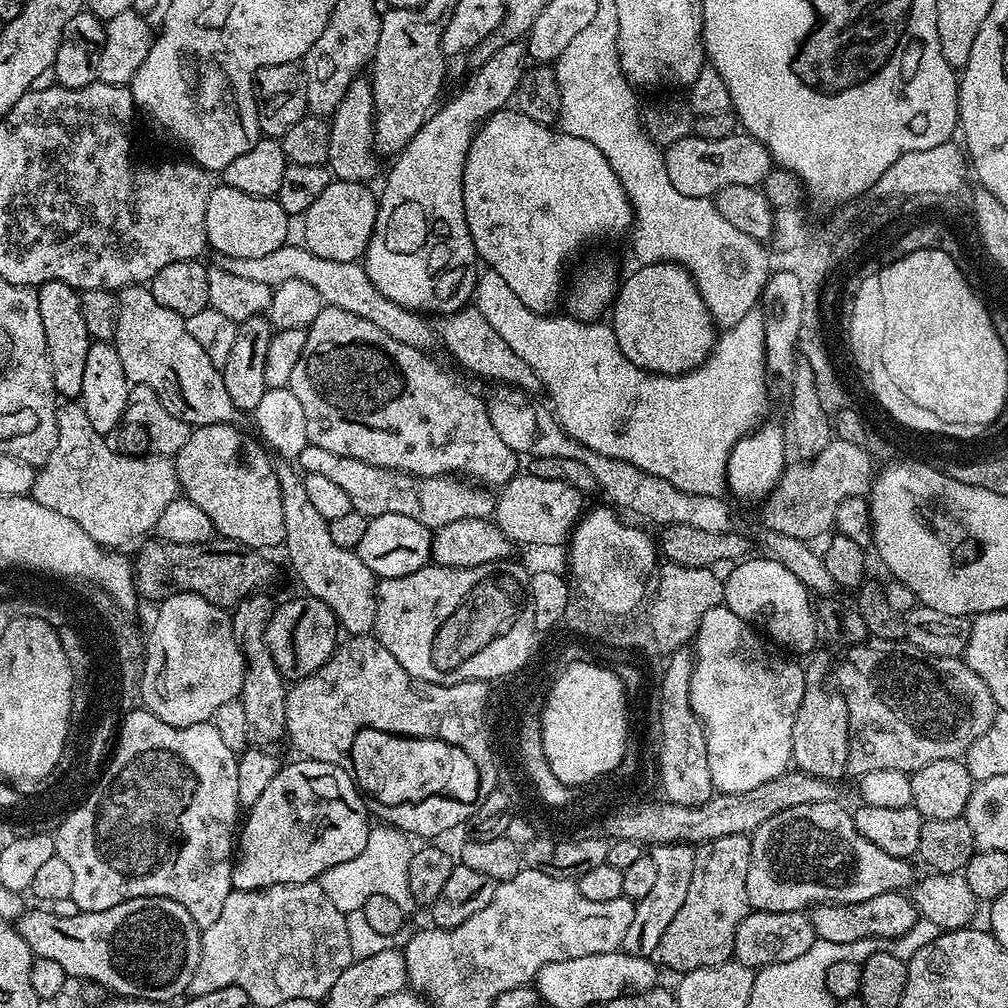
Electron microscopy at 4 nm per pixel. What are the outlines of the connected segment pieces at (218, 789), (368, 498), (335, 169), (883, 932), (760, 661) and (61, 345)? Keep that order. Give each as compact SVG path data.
M141 710L136 714L126 714L120 721L118 735L114 740L114 751L107 761L106 767L101 771L98 783L88 792L84 799L76 804L67 813L65 820L54 829L56 838L56 855L70 866L74 873L74 890L72 897L82 912L101 912L110 910L110 906L118 906L118 902L126 902L130 898L146 898L147 896L161 896L170 898L174 902L182 902L190 918L201 930L209 928L222 914L222 905L226 898L234 891L232 886L232 870L234 867L234 833L238 828L238 817L242 809L238 802L238 756L222 742L222 734L212 723L188 725L185 728L175 728L164 721L160 721L153 713Z
M309 444L298 457L298 468L304 474L322 474L330 478L350 497L352 511L369 518L382 514L406 514L433 530L458 522L458 518L488 518L495 513L496 496L487 487L477 486L455 475L412 476L393 468L374 466L358 458L346 458Z
M357 78L330 117L330 146L326 164L335 179L362 184L375 178L378 159L374 151L375 115L372 85L367 79Z
M903 891L883 892L874 898L866 898L864 902L853 904L818 904L811 909L810 915L817 937L826 942L838 942L839 944L873 938L891 942L897 936L906 935L910 926L914 926L918 919L916 905Z
M723 602L706 610L696 632L690 706L706 734L710 778L717 793L742 794L746 790L755 790L766 782L774 782L774 778L789 771L792 764L794 718L798 718L804 697L804 668L771 652L767 646L761 633L748 621L738 618L738 614Z
M51 280L39 285L35 294L38 298L38 310L42 314L42 330L46 334L46 350L50 358L56 395L60 398L79 397L82 377L86 374L86 354L94 343L82 318L80 292L66 282Z

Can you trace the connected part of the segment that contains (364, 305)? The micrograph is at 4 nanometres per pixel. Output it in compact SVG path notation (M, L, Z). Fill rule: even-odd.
M285 242L278 250L273 250L262 258L230 258L221 252L215 253L215 267L229 271L241 278L262 282L271 288L277 288L282 282L288 282L290 278L298 278L302 282L310 282L325 300L327 305L346 310L356 314L360 318L366 318L368 322L381 327L400 342L406 342L406 338L418 338L426 336L426 332L433 331L433 327L423 321L423 315L413 309L398 306L378 290L369 278L363 265L357 261L334 262L332 259L318 258L307 246L299 243Z

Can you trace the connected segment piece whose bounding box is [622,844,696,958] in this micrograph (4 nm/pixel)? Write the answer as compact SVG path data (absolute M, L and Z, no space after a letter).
M658 844L651 849L650 855L658 869L658 879L650 889L650 894L646 894L646 898L642 898L636 904L634 922L630 922L630 930L626 930L622 948L630 955L652 958L659 953L662 934L666 934L666 926L670 926L674 914L678 914L683 900L686 899L686 890L690 890L696 853L690 844Z

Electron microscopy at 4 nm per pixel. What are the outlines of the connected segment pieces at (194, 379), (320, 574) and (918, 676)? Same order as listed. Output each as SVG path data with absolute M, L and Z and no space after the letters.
M131 284L128 288L119 289L116 298L116 339L114 341L118 350L118 358L122 358L122 370L126 370L126 378L132 384L145 384L150 386L174 414L174 418L186 421L190 426L201 424L231 424L237 419L238 413L234 402L230 402L230 394L226 394L224 385L224 373L216 368L206 350L198 346L186 330L185 317L174 314L174 310L166 310L158 298L154 298L151 287L142 284Z
M288 462L276 464L278 486L282 490L282 512L286 514L286 534L283 547L288 548L288 560L304 583L303 591L330 606L337 625L348 631L349 637L371 633L376 626L377 577L350 548L343 548L330 539L329 520L322 518L306 494L301 473Z
M872 638L867 642L869 644L864 644L865 642L853 643L848 648L850 649L848 652L848 661L837 672L836 669L834 672L835 679L836 676L840 679L841 686L839 685L839 687L846 693L848 701L848 772L851 775L854 774L853 777L859 778L870 774L870 770L898 770L899 772L911 774L917 772L919 768L926 766L930 762L955 760L963 757L964 753L970 750L974 738L986 734L986 726L990 726L990 722L994 722L998 709L994 698L990 694L990 686L986 686L986 682L982 682L982 678L978 678L978 674L974 674L974 670L970 670L963 659L954 656L925 658L923 655L909 650L898 640L878 640Z

